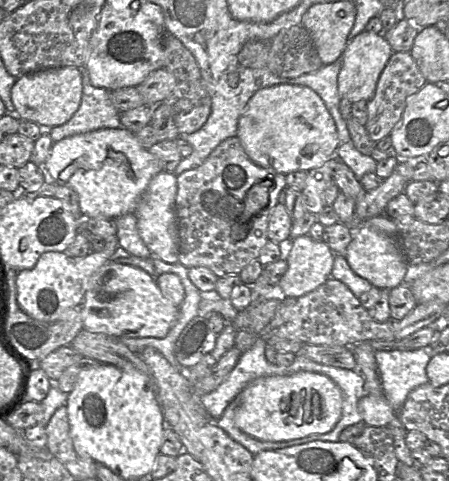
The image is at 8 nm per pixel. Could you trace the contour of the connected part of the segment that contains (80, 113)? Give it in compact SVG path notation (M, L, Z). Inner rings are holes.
M85 67L78 68L82 77L80 105L69 120L49 129L53 143L65 137L103 127L121 127L120 114L110 100L109 90L93 86Z

